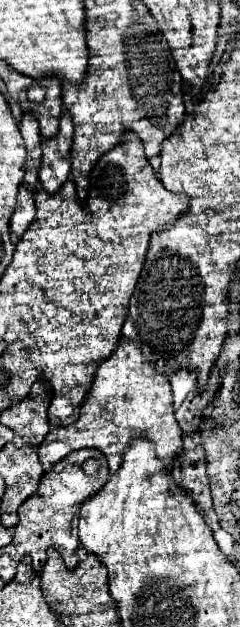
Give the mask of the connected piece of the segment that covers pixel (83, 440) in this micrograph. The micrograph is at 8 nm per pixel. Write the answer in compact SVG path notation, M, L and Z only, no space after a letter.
M121 339L115 347L115 351L111 353L109 359L105 359L95 373L93 385L89 389L89 393L85 395L85 403L81 405L79 411L79 419L73 425L67 427L53 427L43 443L39 445L39 461L49 467L57 461L61 461L63 457L67 457L71 451L79 449L79 447L95 447L101 453L105 453L107 461L109 461L109 471L117 471L119 459L123 457L123 451L127 449L127 445L135 439L135 437L145 437L149 441L155 443L157 447L157 455L161 461L171 461L175 459L181 451L183 451L183 431L175 419L175 411L173 411L173 393L171 393L171 385L169 385L169 377L163 373L157 373L155 365L143 355L141 347L133 341L133 339Z

